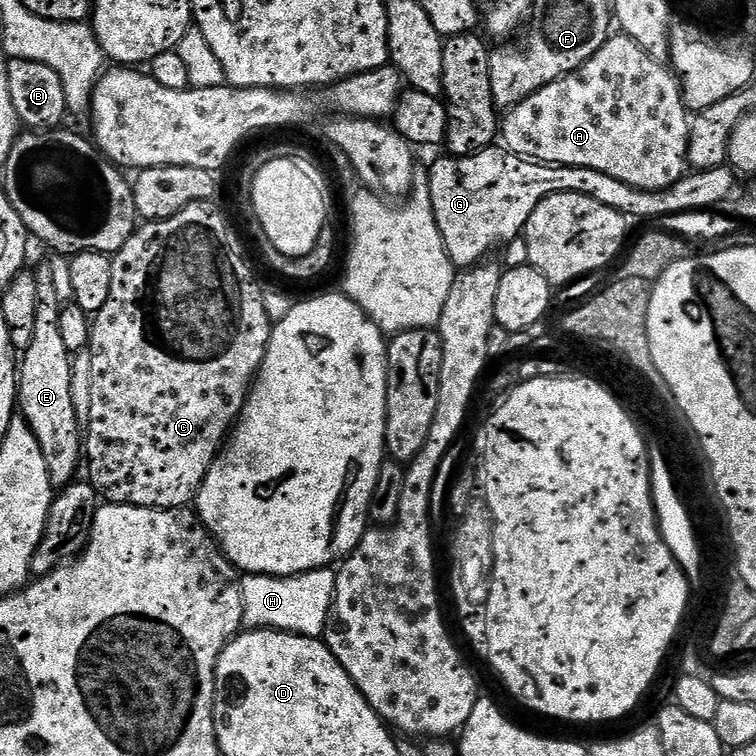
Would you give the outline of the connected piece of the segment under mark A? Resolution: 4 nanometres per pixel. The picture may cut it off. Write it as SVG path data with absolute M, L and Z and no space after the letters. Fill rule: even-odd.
M613 34L608 41L578 70L542 86L530 98L507 109L502 120L502 144L523 160L557 166L586 166L602 170L618 182L626 182L644 192L658 192L677 184L689 171L688 139L690 113L680 93L680 82L661 61L650 58L636 40Z

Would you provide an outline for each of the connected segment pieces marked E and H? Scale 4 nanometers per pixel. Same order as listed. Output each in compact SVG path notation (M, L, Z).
M48 262L42 263L41 268L35 269L36 281L38 282L38 311L36 311L36 321L34 322L34 339L30 342L30 346L22 353L22 359L18 364L18 412L27 421L28 425L34 430L34 436L38 438L38 444L42 446L42 455L46 457L46 470L50 470L50 478L53 485L63 486L73 483L77 479L76 467L82 464L82 423L75 414L74 398L71 397L71 368L73 353L68 351L65 340L62 339L62 322L60 321L61 304L57 299L57 290L54 286L53 275L51 274L51 266Z
M331 567L315 568L300 576L245 575L240 581L245 629L274 628L278 632L296 632L299 636L323 637L328 611L336 596L336 572Z

